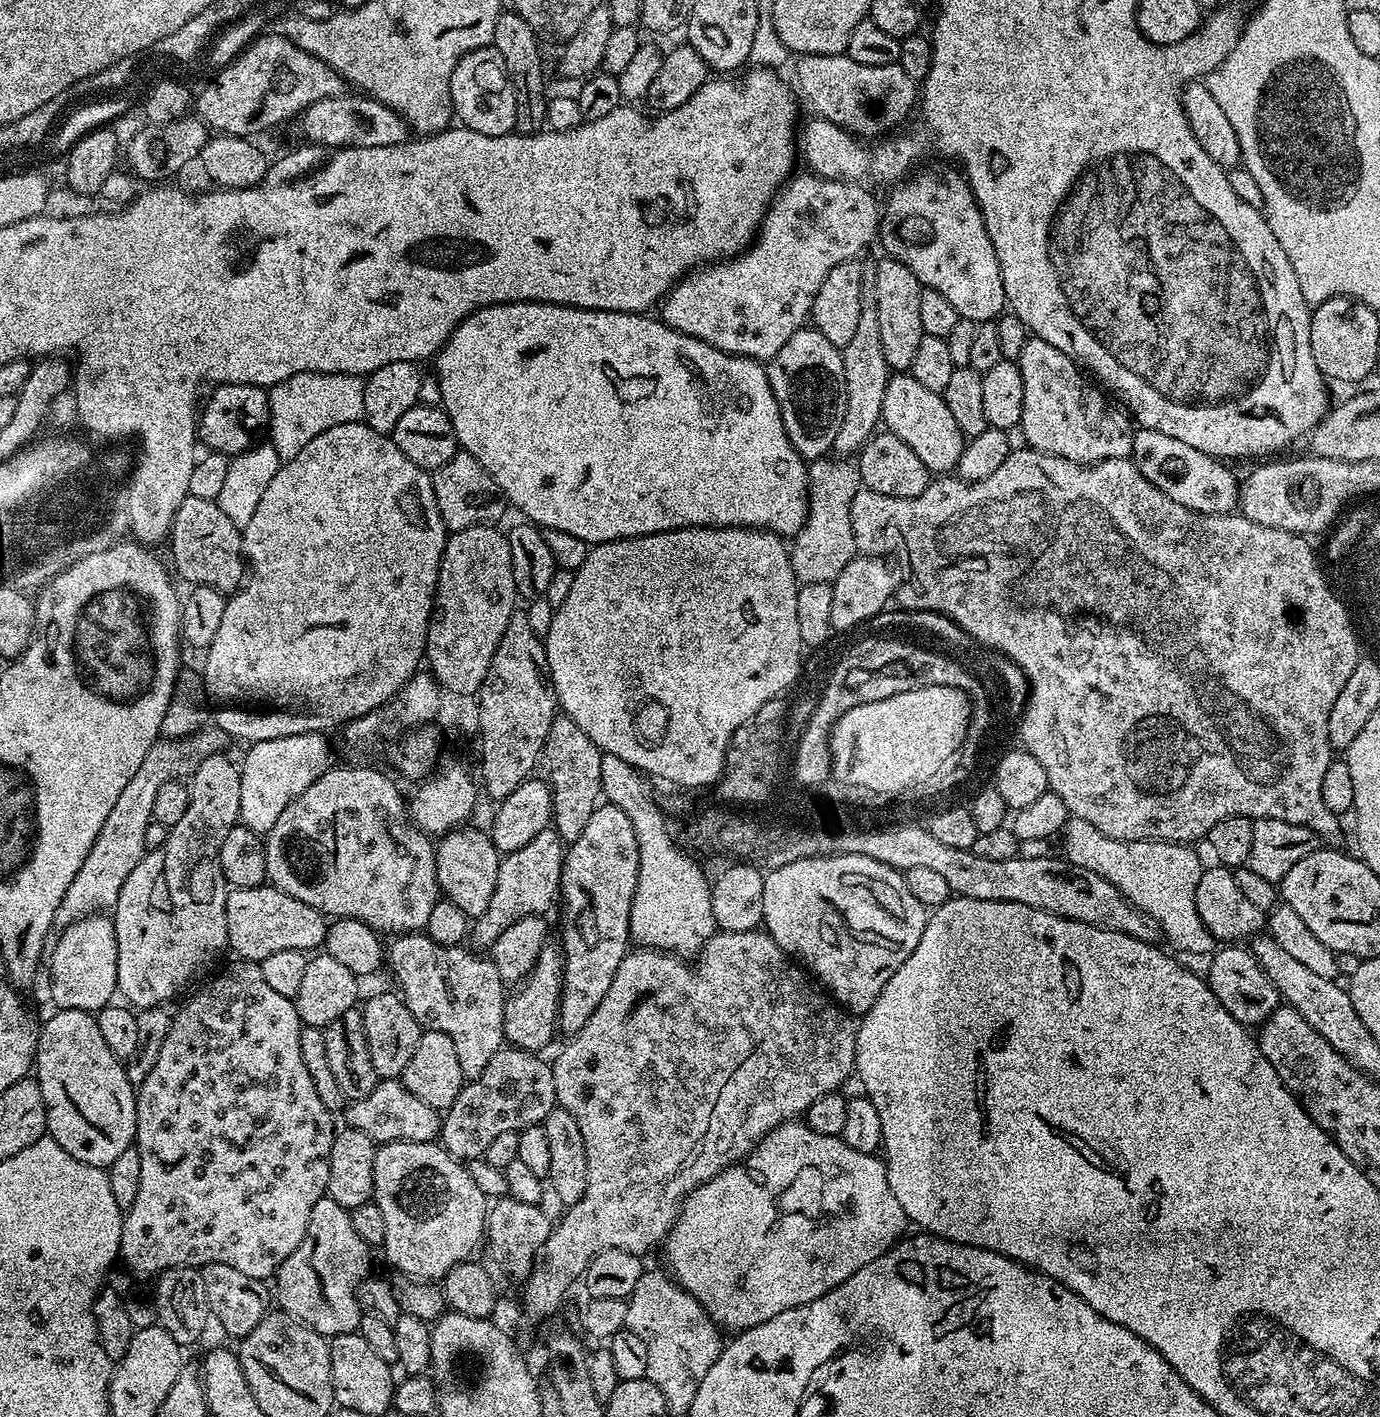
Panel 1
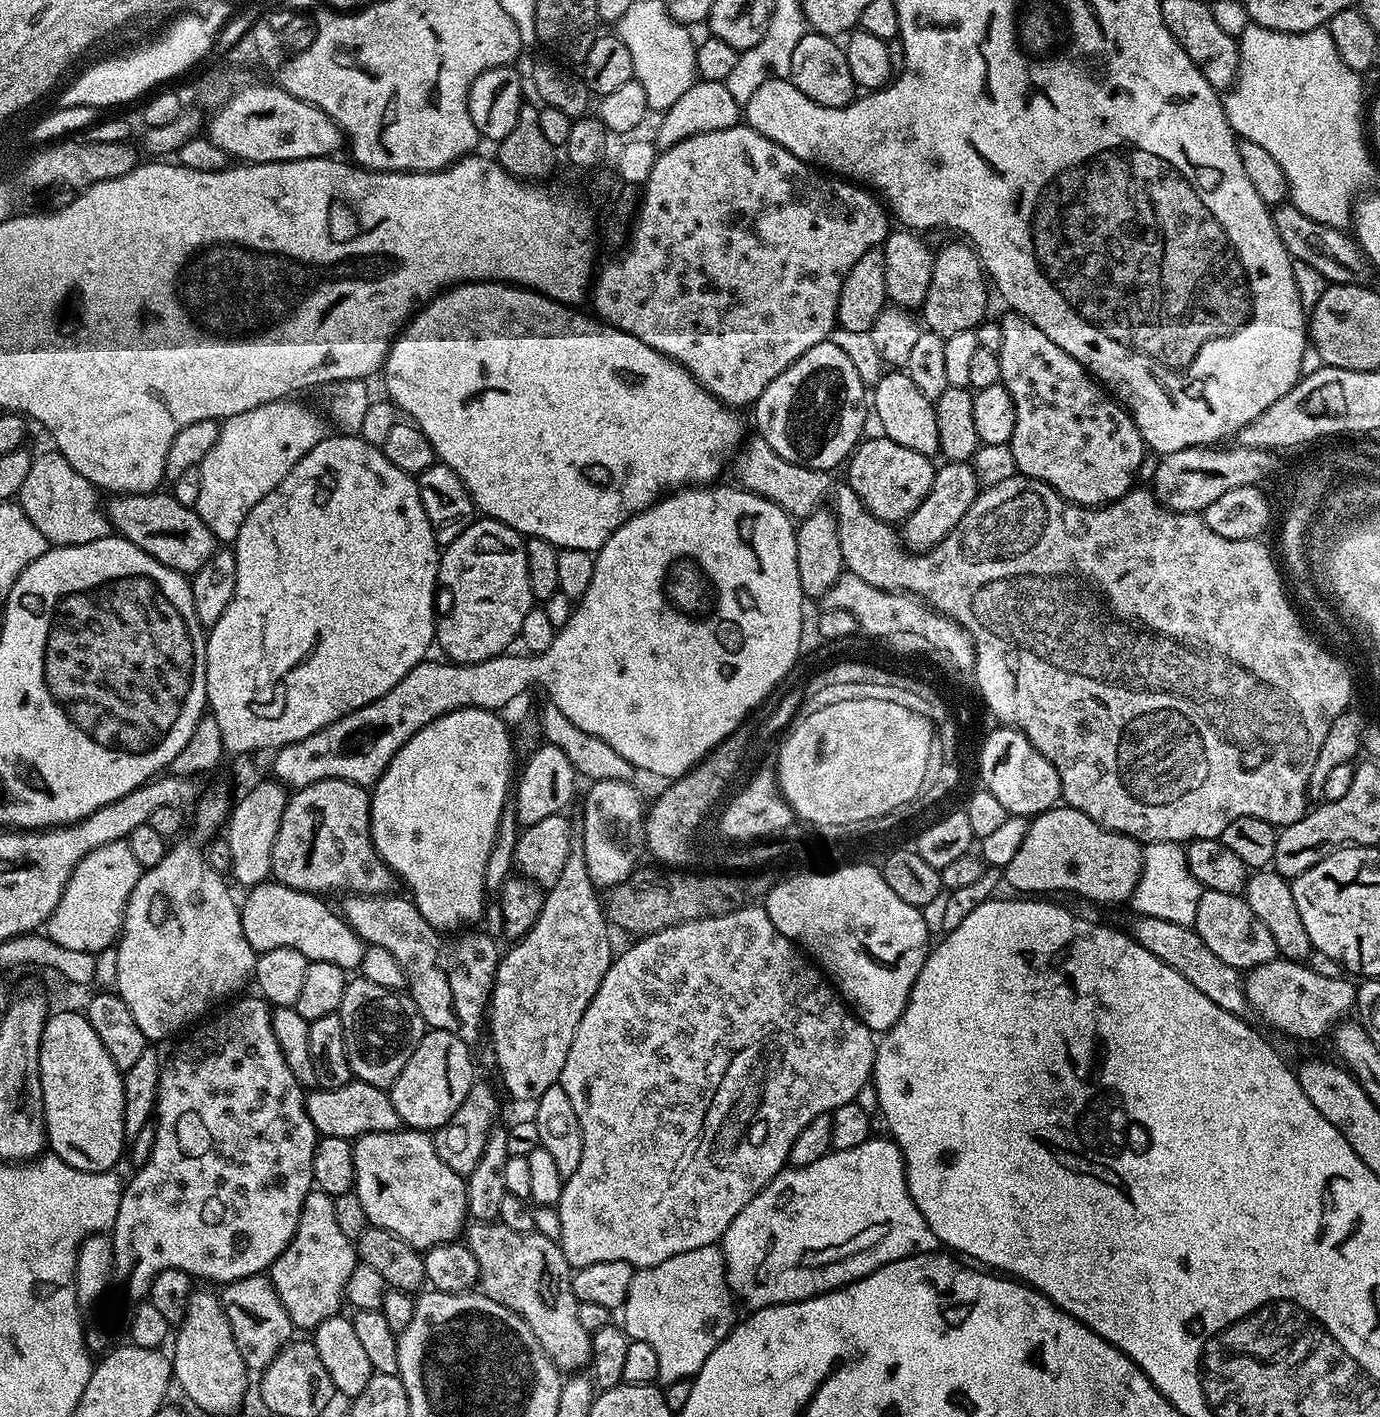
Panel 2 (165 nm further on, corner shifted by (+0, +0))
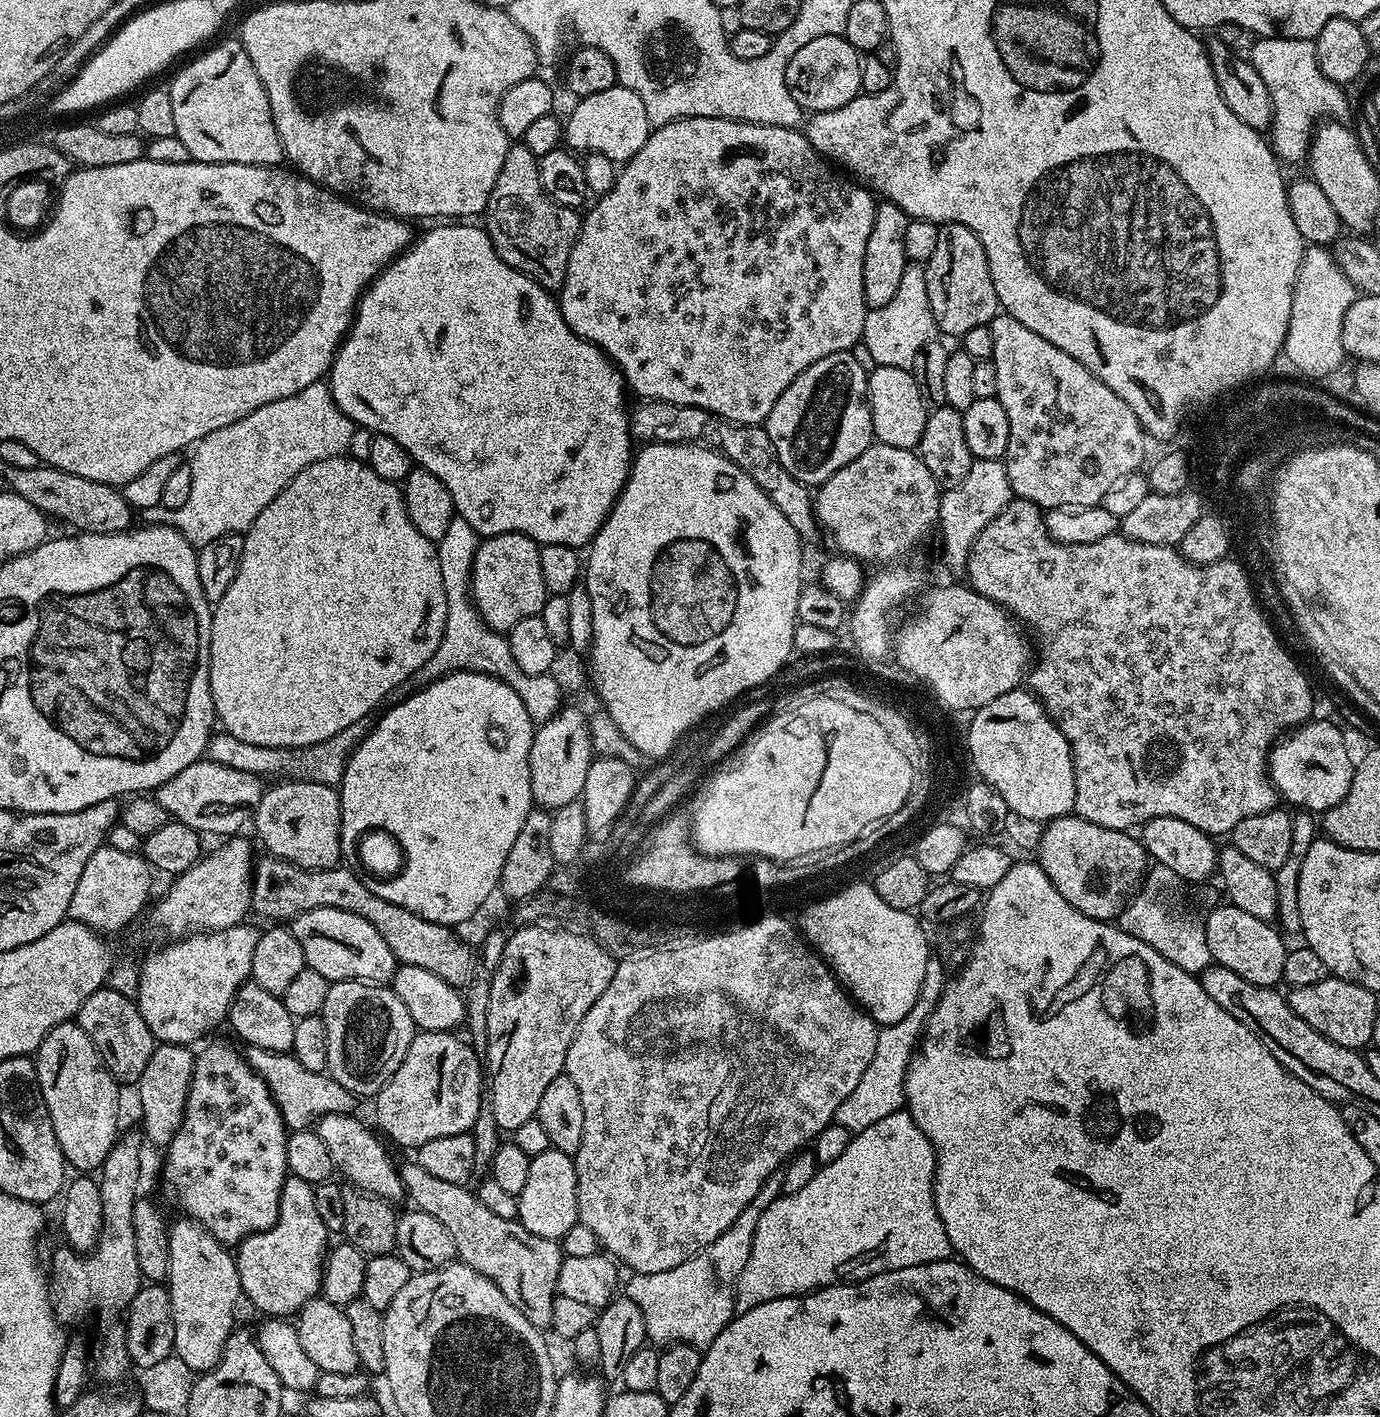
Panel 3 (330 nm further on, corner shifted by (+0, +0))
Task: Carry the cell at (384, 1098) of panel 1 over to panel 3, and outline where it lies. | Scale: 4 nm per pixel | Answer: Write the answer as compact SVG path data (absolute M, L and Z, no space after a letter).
M248 1048L246 1052L248 1064L266 1082L278 1110L282 1114L284 1124L291 1131L303 1132L309 1126L315 1125L321 1116L338 1114L339 1112L351 1113L357 1097L353 1096L346 1086L342 1086L332 1076L324 1072L306 1070L298 1058L287 1052L271 1052L261 1048Z

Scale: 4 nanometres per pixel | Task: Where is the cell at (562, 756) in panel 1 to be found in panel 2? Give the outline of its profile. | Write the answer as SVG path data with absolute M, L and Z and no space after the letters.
M573 842L562 874L552 888L544 894L542 914L534 922L531 930L522 939L511 945L512 949L501 955L496 966L496 981L492 987L490 1011L486 1016L486 1028L492 1031L490 1051L495 1067L500 1067L500 1080L504 1088L516 1100L535 1102L550 1086L560 1082L562 1066L566 1066L566 1054L570 1054L570 1042L574 1042L574 1030L586 1014L586 1006L594 998L606 970L610 970L614 959L612 940L608 937L609 921L605 915L605 905L598 895L595 882L586 870L584 845Z

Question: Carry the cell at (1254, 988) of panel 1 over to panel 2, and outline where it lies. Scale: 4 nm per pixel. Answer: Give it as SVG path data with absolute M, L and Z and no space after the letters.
M1277 958L1247 969L1244 989L1251 1011L1257 1012L1270 1027L1296 1040L1320 1040L1355 1009L1357 985L1350 980L1325 978L1323 974L1314 974L1307 963Z

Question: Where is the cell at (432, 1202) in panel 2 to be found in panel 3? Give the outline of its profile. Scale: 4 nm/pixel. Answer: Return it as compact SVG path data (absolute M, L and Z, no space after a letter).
M347 1112L326 1114L316 1121L314 1130L318 1138L326 1142L326 1150L330 1150L333 1165L339 1171L341 1168L352 1179L349 1181L361 1192L369 1192L389 1202L396 1202L399 1196L405 1195L397 1161L392 1161L392 1156L388 1153L389 1145L375 1131L372 1133L356 1114Z

